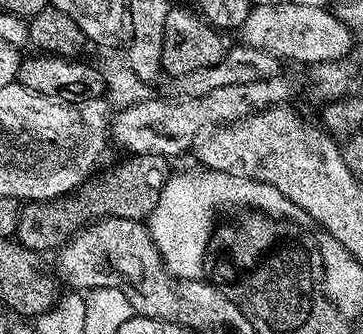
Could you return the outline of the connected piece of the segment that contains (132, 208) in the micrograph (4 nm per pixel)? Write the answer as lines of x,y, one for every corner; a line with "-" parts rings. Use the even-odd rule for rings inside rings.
139,153
126,158
110,177
97,182
94,180
88,187
82,188
76,194
77,205
72,205
69,199
30,201
22,204
21,218
17,224
17,237
21,244
27,245
39,255
45,255
49,245
41,241
44,237
60,242
72,237
77,230
84,229
90,222
101,221
104,217
145,221
151,211
155,211
155,203
159,203
159,195
163,195
163,187
170,179
170,162
154,153

